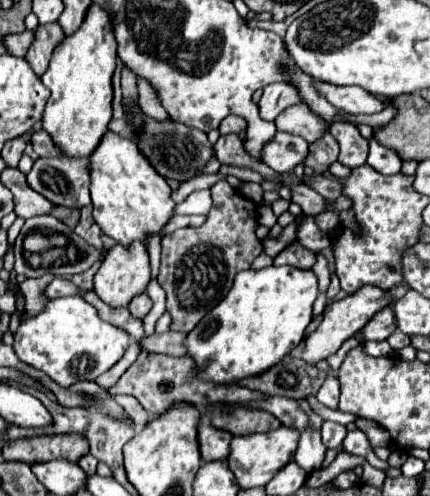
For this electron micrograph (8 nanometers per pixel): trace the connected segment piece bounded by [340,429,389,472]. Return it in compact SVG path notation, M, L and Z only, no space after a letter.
M360 429L348 431L348 435L344 437L344 441L342 441L342 445L340 445L340 451L350 453L350 455L360 455L360 457L364 457L369 464L384 472L389 467L387 461L383 461L376 457L373 450L370 449L370 441L368 441L368 437L366 437Z

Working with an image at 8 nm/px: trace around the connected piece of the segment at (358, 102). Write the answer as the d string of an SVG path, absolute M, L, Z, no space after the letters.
M316 81L314 85L318 85L322 93L326 93L326 99L332 105L338 105L338 109L346 109L346 113L350 115L378 113L384 109L384 103L376 95L370 95L358 87L338 87L338 85L326 85L320 81Z

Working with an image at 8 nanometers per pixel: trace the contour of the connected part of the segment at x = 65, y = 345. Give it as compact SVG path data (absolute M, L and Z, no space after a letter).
M82 295L58 297L46 303L46 307L28 319L22 319L14 333L14 353L18 359L38 371L44 371L52 381L62 387L70 387L80 381L94 381L108 371L130 345L130 335L106 321L102 321L96 309L82 299Z

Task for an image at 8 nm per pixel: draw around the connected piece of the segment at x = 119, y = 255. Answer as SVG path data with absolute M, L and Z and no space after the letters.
M114 245L98 273L94 275L94 293L112 309L120 309L120 307L128 307L130 301L142 293L146 293L150 281L150 263L148 263L148 251L144 245L130 245L130 249L122 249L122 245Z

